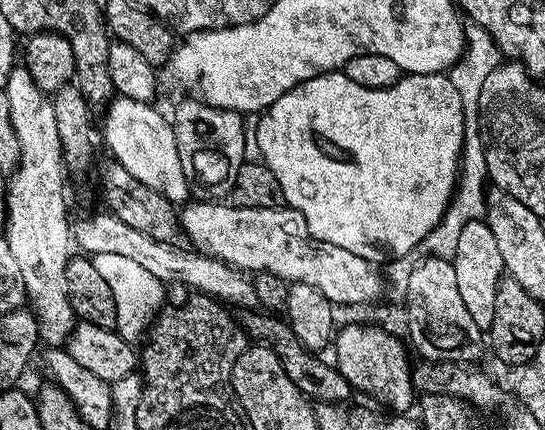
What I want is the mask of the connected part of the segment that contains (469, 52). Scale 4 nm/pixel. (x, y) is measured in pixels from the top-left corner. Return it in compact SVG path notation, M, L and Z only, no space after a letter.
M470 21L466 22L463 28L465 31L465 50L448 74L455 86L455 91L459 91L459 99L463 105L464 113L464 143L461 145L459 185L457 189L454 188L443 219L436 228L430 229L422 241L424 248L431 247L429 251L432 256L445 260L452 260L459 245L459 236L463 227L469 221L482 220L485 216L486 190L489 180L486 171L486 155L483 151L481 120L479 119L479 96L483 89L484 80L491 75L493 69L503 59L498 51L498 45L491 39L489 31L483 30L483 27Z

